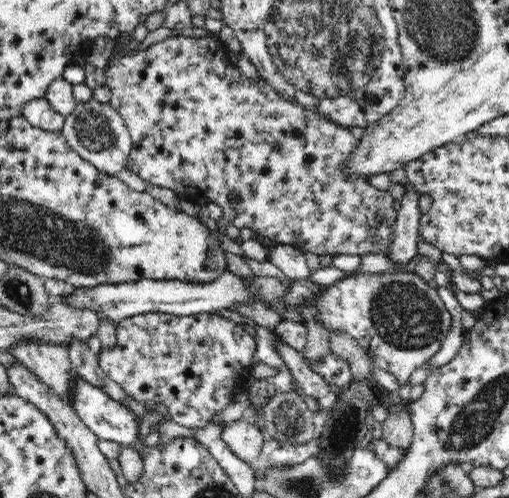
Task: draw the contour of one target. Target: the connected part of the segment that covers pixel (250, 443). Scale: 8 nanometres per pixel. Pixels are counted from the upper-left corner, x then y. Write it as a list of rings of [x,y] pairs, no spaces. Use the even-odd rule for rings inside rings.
[[[245,417],[236,422],[224,424],[221,438],[240,460],[251,465],[259,459],[261,448],[268,441],[265,432]]]

